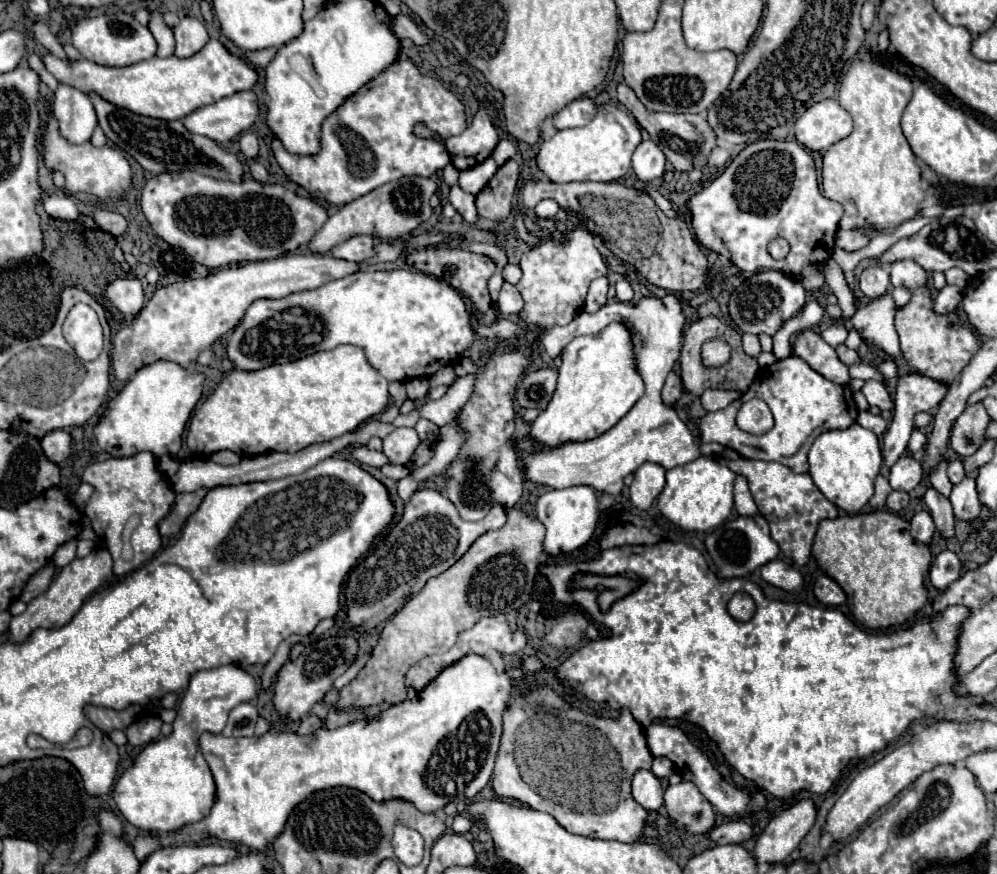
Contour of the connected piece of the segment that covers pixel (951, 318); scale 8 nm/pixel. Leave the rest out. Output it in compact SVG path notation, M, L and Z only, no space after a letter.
M900 260L892 264L890 280L892 280L892 286L904 286L912 292L910 302L904 308L896 310L896 332L900 336L900 348L902 348L904 360L908 362L910 368L914 368L920 374L932 380L938 380L946 386L952 384L956 374L980 350L980 342L974 330L968 324L962 324L956 312L938 314L934 310L934 298L928 286L928 274L914 260Z

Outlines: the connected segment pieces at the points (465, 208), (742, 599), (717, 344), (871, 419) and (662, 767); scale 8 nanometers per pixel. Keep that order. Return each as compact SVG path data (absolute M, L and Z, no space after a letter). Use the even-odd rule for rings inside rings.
M452 186L450 188L450 196L448 196L450 204L456 208L456 212L470 224L478 222L478 212L476 212L476 204L474 204L474 196L462 192L460 186Z
M738 592L738 594L730 600L730 604L728 604L728 612L730 612L736 620L740 620L740 622L750 620L752 614L754 614L754 610L756 610L754 600L752 600L746 592Z
M722 340L706 342L702 348L702 362L705 366L715 367L726 364L730 359L731 348Z
M860 412L858 414L858 424L864 426L864 428L868 428L868 430L872 430L878 438L882 438L884 430L888 428L888 424L884 422L884 418L882 416L876 416L872 412Z
M654 758L652 772L654 772L658 778L668 778L668 776L672 776L672 772L674 772L674 764L672 764L668 758Z

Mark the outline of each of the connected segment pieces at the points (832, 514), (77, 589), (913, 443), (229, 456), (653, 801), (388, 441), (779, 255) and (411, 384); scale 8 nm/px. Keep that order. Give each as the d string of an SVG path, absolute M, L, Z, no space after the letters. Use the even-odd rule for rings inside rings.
M740 458L736 462L728 460L726 466L732 472L746 476L754 502L758 506L758 514L766 518L770 526L770 536L780 546L782 554L794 566L804 566L812 556L812 544L818 524L822 520L834 520L838 516L838 508L828 502L824 494L814 486L810 474L796 474L784 464Z
M104 546L94 548L88 558L72 560L68 566L64 566L60 570L60 574L50 584L50 588L28 604L26 612L22 612L22 614L18 614L18 616L12 618L10 630L8 630L8 634L10 634L10 640L8 642L12 642L12 644L24 642L36 628L48 628L48 630L62 628L80 610L80 604L90 594L94 594L98 588L106 586L112 578L114 578L114 574L112 574L112 556L110 556L110 552Z
M914 430L912 436L910 436L910 442L908 442L908 450L914 454L914 452L922 450L924 444L926 444L926 436L920 430Z
M220 450L220 452L214 452L210 456L210 460L216 464L236 464L236 460L240 460L240 456L236 456L234 452L228 452L228 450Z
M638 770L632 780L632 796L646 810L658 810L664 804L662 782L650 770Z
M394 428L386 438L384 438L384 448L382 452L394 466L404 466L410 456L414 454L416 446L420 444L420 438L414 428Z
M784 238L772 240L772 244L770 244L770 254L772 254L772 258L776 258L776 260L786 258L786 256L788 256L788 242L786 242Z
M412 378L406 382L406 388L408 388L408 398L413 401L426 398L428 390L430 390L426 378Z

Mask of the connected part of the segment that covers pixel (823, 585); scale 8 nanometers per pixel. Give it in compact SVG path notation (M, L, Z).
M826 574L818 576L816 578L816 584L814 584L814 594L816 598L826 604L826 606L840 606L846 602L846 594L844 590Z

